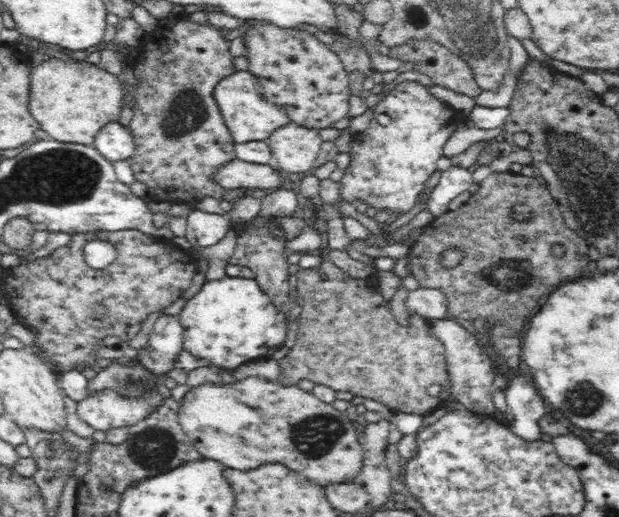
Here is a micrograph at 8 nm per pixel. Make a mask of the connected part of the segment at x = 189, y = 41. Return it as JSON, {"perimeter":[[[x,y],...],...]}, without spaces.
{"perimeter":[[[188,17],[176,18],[173,20],[171,26],[168,25],[158,25],[156,28],[149,32],[145,32],[140,39],[140,45],[136,45],[133,54],[136,55],[135,51],[139,51],[141,56],[137,59],[133,59],[129,65],[129,70],[132,71],[132,77],[135,89],[131,94],[131,104],[133,106],[133,119],[128,127],[131,130],[131,135],[133,136],[135,142],[135,150],[133,154],[126,159],[128,165],[130,165],[135,181],[142,183],[150,191],[154,191],[156,195],[162,193],[164,197],[168,197],[171,205],[177,201],[184,202],[197,202],[201,201],[207,197],[211,197],[216,200],[223,200],[226,190],[222,185],[216,182],[214,175],[224,167],[224,165],[234,158],[236,158],[236,152],[234,151],[235,144],[232,141],[232,136],[230,136],[230,130],[226,128],[225,121],[223,120],[221,113],[218,109],[217,102],[214,100],[214,91],[216,85],[224,80],[224,77],[229,77],[232,73],[237,73],[236,65],[234,65],[235,56],[232,55],[230,51],[230,45],[232,40],[224,36],[224,30],[212,24],[202,24],[194,20],[190,20]]]}

